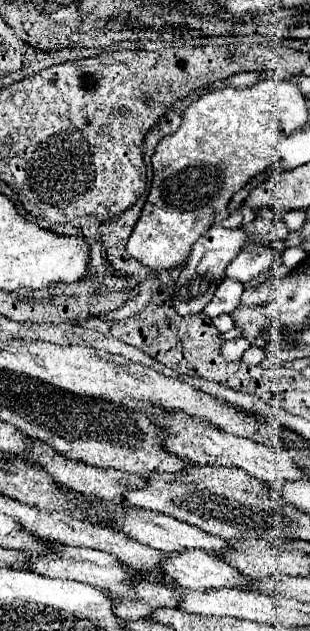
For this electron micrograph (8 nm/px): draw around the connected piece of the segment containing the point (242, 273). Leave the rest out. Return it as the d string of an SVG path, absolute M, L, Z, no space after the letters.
M246 244L238 256L226 266L226 278L240 280L242 284L254 280L258 274L272 268L276 262L276 252L270 246Z

